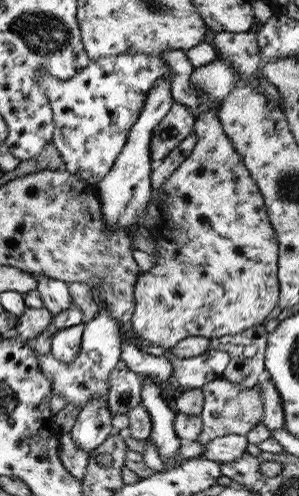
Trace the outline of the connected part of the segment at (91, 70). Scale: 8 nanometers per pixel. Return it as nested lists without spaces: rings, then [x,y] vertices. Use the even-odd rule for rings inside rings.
[[[141,52],[96,58],[69,80],[57,80],[44,74],[44,70],[38,70],[34,79],[45,91],[52,110],[54,129],[51,144],[65,164],[64,170],[83,182],[91,184],[99,182],[121,152],[129,129],[141,112],[148,90],[159,77],[171,77],[169,65],[161,59],[160,54],[151,56]]]

